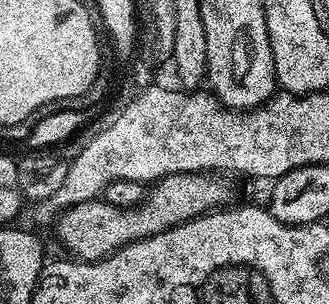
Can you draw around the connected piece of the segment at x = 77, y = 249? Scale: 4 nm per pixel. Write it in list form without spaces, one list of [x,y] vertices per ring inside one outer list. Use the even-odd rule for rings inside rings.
[[[211,172],[165,176],[146,191],[143,201],[138,206],[122,210],[109,205],[105,200],[79,203],[60,213],[53,228],[60,244],[71,253],[68,255],[72,259],[96,262],[114,254],[121,246],[128,246],[131,242],[139,242],[142,238],[160,234],[196,218],[198,214],[206,214],[222,207],[228,201],[227,186],[223,182],[226,181],[222,177]]]

